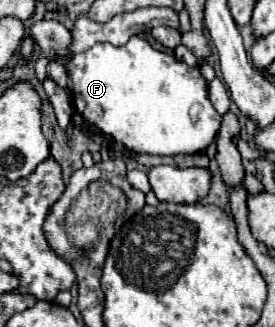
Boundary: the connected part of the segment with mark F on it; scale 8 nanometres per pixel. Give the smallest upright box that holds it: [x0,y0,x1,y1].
[66,36,220,156]

